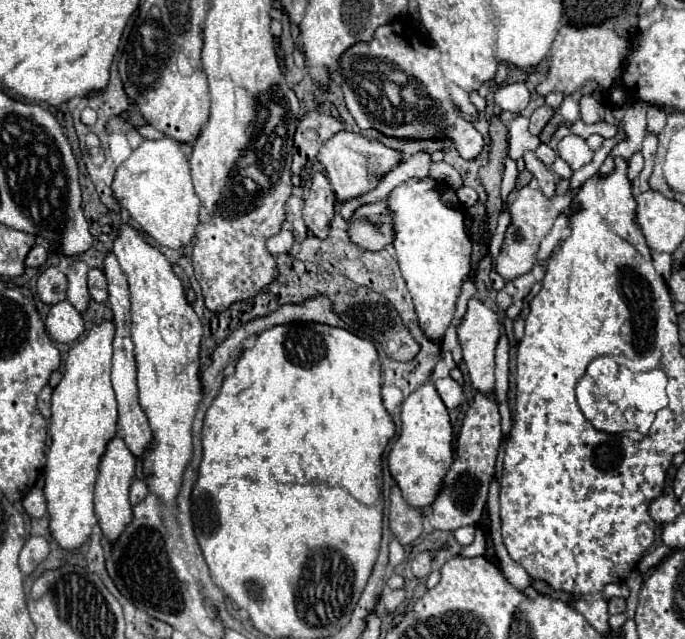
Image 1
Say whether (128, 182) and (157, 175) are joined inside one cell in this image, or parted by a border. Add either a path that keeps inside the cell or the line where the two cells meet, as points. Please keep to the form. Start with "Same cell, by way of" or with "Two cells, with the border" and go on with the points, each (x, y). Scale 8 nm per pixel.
Same cell, by way of (143, 183)

